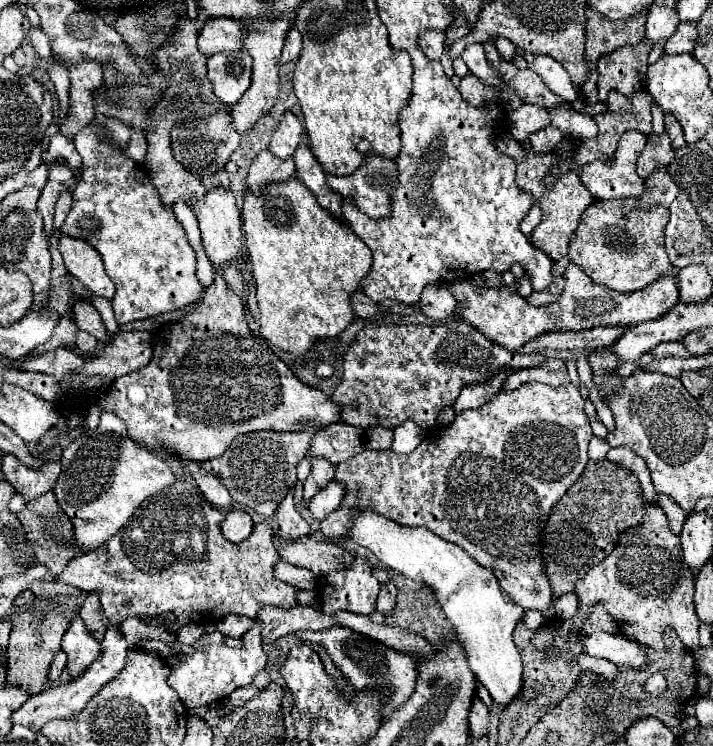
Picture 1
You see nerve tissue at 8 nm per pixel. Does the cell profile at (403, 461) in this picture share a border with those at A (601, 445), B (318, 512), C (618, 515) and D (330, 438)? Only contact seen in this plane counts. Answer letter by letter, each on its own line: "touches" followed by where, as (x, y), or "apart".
A: touches (588, 448)
B: touches (341, 499)
C: touches (545, 526)
D: touches (362, 452)

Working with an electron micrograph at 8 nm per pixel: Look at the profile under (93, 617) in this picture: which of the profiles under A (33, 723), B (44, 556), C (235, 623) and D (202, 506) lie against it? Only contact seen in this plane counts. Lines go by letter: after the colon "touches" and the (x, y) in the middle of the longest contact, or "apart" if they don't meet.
A: touches (105, 633)
B: apart
C: apart
D: touches (100, 604)

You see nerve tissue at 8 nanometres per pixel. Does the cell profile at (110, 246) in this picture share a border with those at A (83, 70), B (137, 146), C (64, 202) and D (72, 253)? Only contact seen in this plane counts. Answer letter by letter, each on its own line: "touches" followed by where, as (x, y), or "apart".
A: touches (83, 126)
B: touches (126, 153)
C: touches (67, 213)
D: touches (99, 254)

